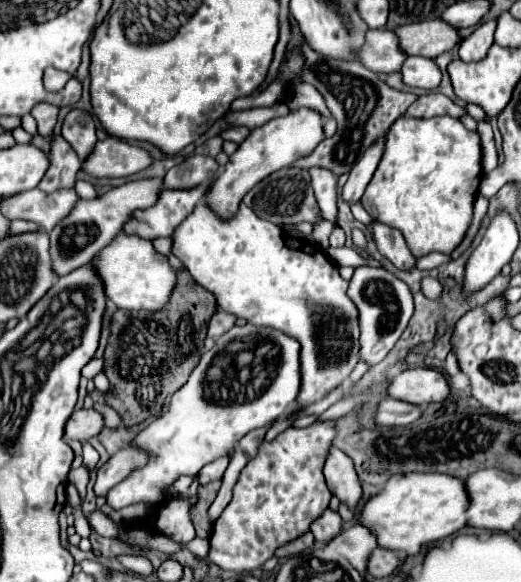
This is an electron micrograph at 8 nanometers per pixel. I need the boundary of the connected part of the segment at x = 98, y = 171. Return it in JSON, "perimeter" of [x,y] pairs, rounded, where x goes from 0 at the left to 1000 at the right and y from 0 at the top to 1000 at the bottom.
{"perimeter":[[[207,235],[184,246],[177,266],[157,280],[157,290],[180,304],[250,304],[284,290],[292,277],[280,256]]]}

